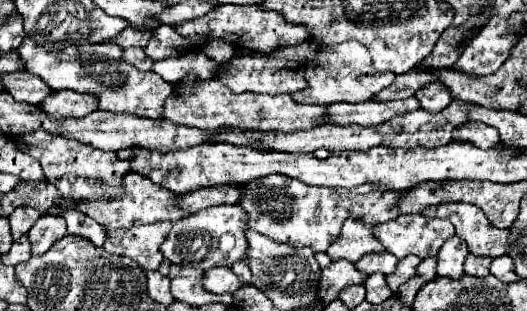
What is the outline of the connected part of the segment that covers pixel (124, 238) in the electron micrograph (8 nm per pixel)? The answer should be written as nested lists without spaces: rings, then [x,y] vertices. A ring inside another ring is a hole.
[[[154,222],[148,226],[134,226],[130,230],[112,230],[106,234],[104,250],[136,260],[142,270],[158,270],[162,258],[160,244],[170,230],[170,222]]]

